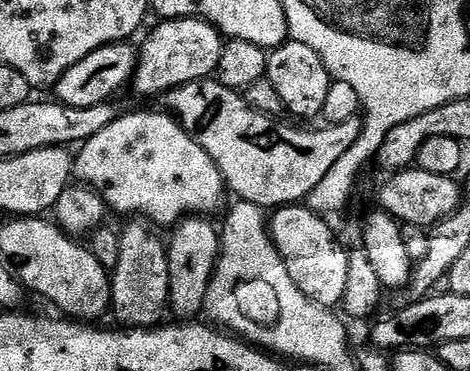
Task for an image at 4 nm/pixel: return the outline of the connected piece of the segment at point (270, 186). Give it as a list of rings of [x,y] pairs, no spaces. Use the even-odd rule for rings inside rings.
[[[203,80],[189,82],[164,95],[165,109],[173,114],[182,126],[216,160],[220,172],[224,176],[227,187],[235,199],[251,202],[263,208],[281,208],[293,206],[309,199],[310,193],[328,176],[333,166],[345,158],[349,150],[353,150],[356,140],[362,135],[361,117],[344,120],[335,126],[327,125],[326,130],[301,130],[298,126],[289,126],[286,122],[278,122],[277,117],[256,112],[246,103],[239,91],[229,90],[223,82]]]

